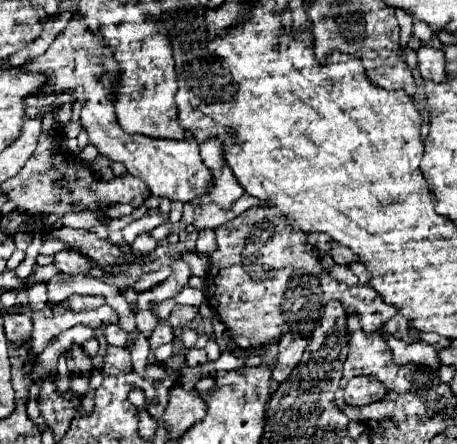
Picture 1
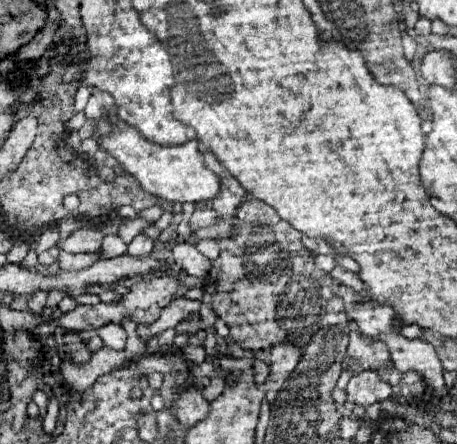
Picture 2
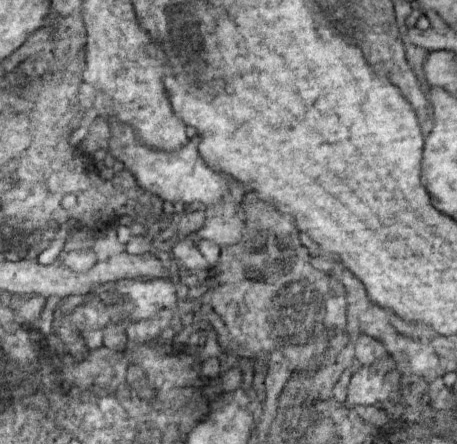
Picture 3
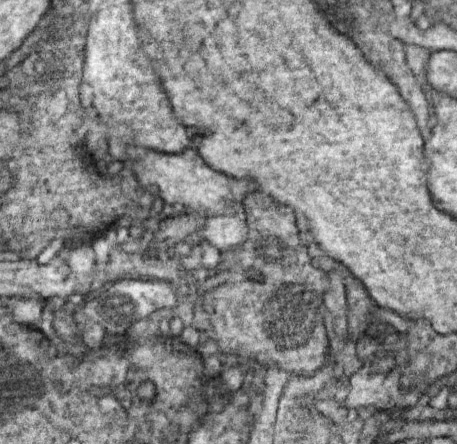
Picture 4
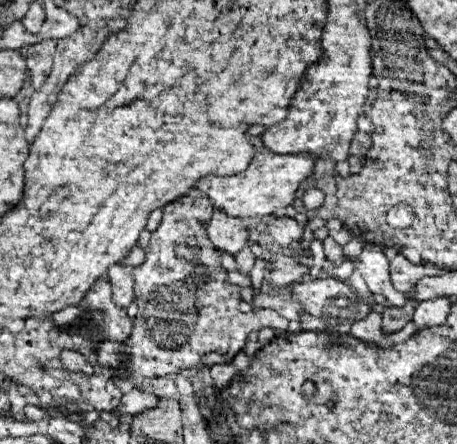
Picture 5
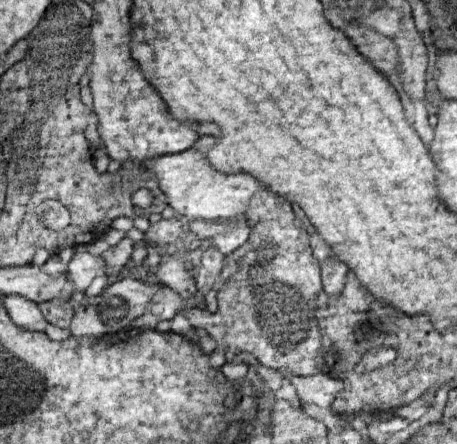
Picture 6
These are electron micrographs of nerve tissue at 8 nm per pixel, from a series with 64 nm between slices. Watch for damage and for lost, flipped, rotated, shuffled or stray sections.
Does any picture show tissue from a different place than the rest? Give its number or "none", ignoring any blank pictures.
none

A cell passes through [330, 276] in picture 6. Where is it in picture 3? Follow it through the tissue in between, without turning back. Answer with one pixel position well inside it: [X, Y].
[303, 443]

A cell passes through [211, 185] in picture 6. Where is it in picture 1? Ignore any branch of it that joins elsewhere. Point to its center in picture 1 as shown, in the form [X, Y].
[173, 169]

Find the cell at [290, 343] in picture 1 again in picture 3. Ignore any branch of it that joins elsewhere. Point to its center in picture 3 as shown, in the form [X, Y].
[279, 371]

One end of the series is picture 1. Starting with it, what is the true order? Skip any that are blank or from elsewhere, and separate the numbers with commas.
1, 2, 3, 4, 5, 6

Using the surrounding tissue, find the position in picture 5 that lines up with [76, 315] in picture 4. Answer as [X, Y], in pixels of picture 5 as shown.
[380, 315]

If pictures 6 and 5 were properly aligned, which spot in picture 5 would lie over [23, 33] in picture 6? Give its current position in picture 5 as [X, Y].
[433, 33]

